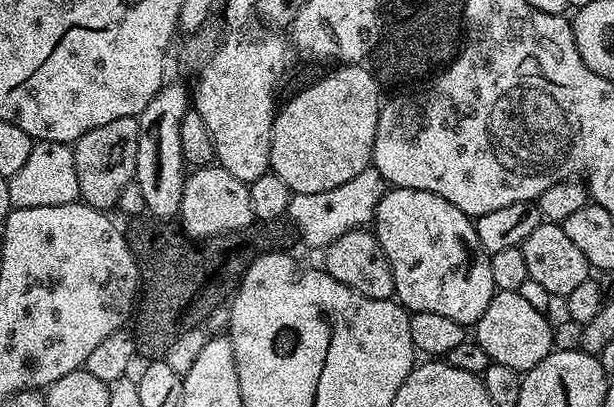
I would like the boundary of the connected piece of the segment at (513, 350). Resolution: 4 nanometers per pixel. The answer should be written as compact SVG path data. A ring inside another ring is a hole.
M498 291L490 299L490 307L486 307L482 319L475 323L474 340L486 351L491 363L502 364L523 375L553 351L553 322L546 318L545 312L529 304L519 291Z

